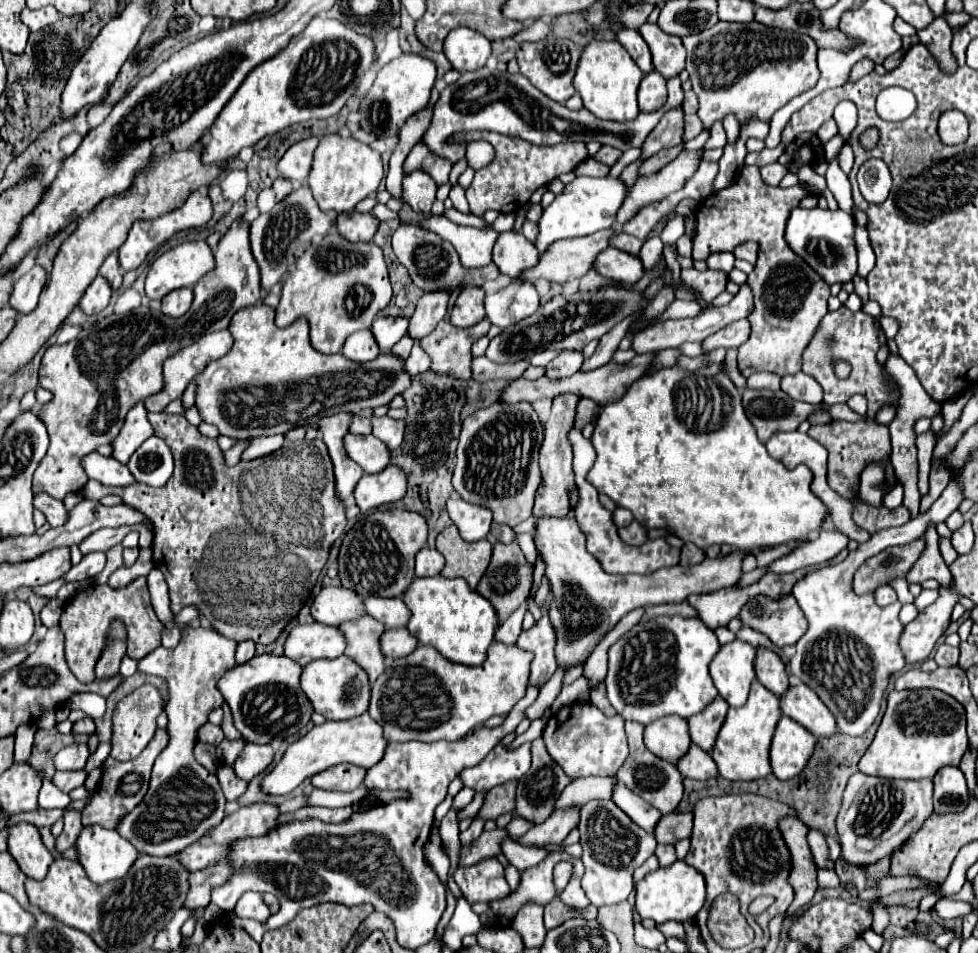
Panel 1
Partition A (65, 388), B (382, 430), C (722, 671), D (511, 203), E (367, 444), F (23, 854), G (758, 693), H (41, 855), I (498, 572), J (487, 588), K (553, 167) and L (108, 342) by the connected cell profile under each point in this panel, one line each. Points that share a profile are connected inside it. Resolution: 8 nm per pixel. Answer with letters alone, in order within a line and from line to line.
A L
B
C
D K
E
F H
G
I J

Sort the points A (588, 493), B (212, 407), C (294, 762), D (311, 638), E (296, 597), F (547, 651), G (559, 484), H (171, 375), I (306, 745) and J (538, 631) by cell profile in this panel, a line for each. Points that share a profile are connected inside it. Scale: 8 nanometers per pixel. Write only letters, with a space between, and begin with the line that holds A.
A
B
C I
D
E
F J
G
H

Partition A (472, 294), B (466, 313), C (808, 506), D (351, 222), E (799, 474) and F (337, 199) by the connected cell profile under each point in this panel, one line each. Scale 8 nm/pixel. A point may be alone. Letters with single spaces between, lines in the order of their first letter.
A B
C E
D
F

